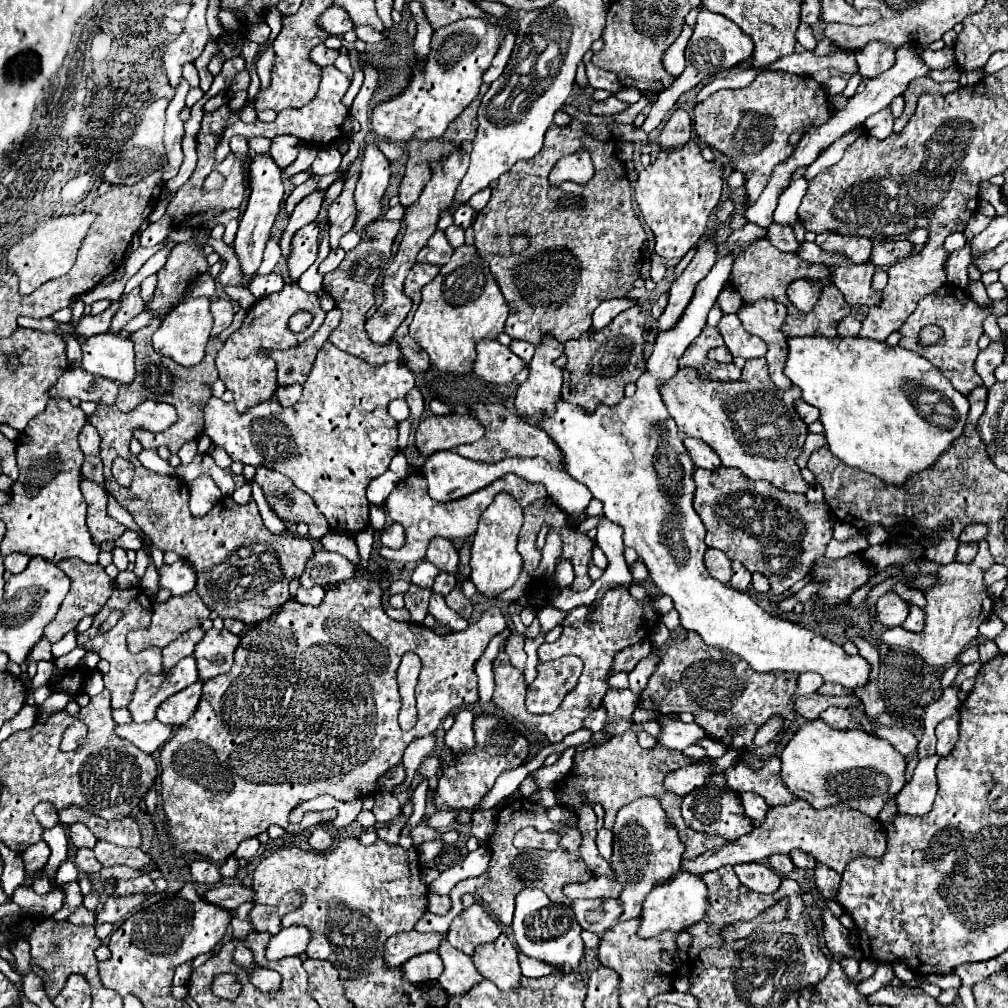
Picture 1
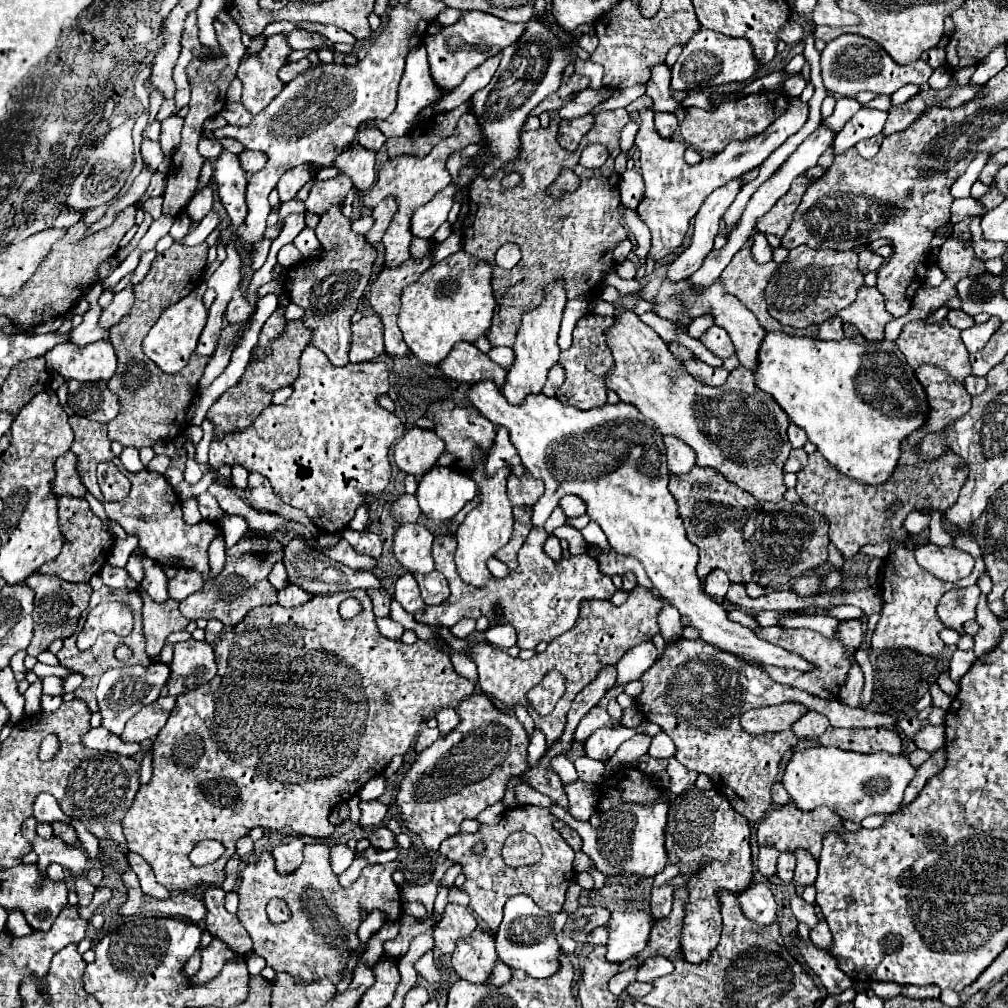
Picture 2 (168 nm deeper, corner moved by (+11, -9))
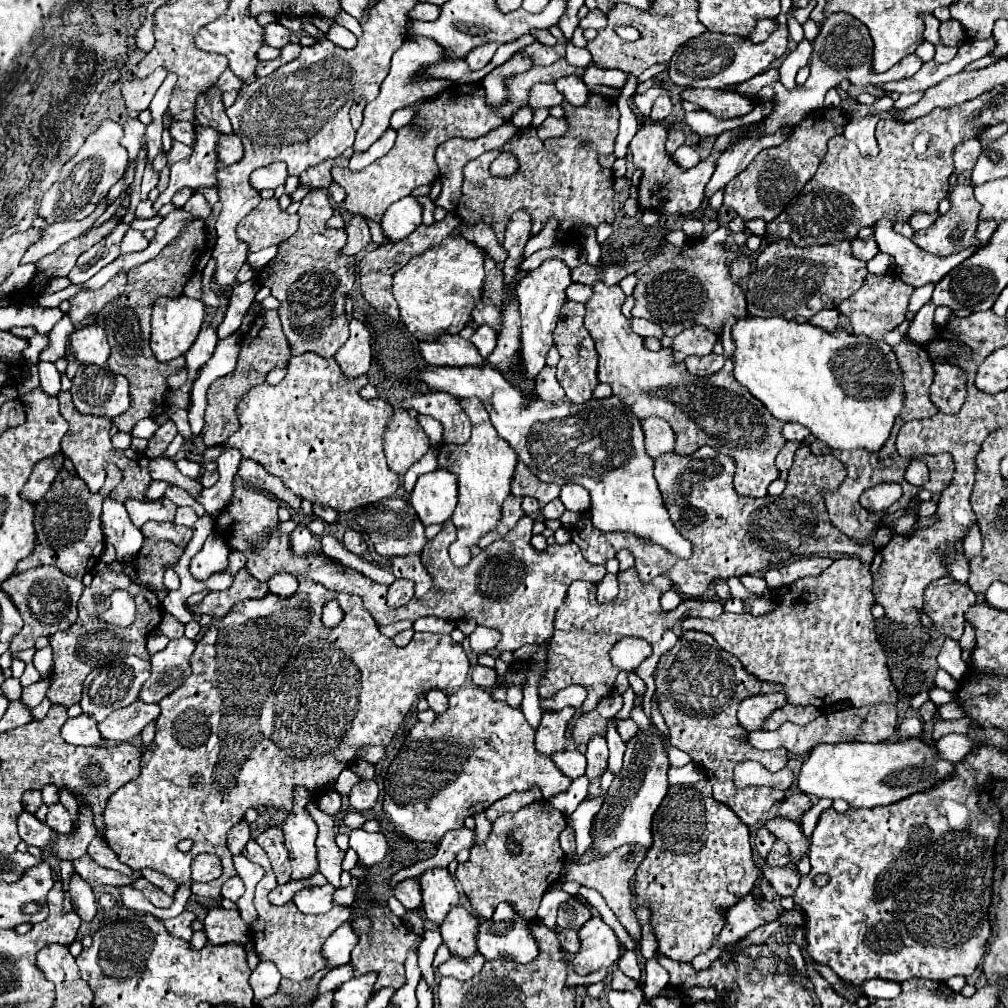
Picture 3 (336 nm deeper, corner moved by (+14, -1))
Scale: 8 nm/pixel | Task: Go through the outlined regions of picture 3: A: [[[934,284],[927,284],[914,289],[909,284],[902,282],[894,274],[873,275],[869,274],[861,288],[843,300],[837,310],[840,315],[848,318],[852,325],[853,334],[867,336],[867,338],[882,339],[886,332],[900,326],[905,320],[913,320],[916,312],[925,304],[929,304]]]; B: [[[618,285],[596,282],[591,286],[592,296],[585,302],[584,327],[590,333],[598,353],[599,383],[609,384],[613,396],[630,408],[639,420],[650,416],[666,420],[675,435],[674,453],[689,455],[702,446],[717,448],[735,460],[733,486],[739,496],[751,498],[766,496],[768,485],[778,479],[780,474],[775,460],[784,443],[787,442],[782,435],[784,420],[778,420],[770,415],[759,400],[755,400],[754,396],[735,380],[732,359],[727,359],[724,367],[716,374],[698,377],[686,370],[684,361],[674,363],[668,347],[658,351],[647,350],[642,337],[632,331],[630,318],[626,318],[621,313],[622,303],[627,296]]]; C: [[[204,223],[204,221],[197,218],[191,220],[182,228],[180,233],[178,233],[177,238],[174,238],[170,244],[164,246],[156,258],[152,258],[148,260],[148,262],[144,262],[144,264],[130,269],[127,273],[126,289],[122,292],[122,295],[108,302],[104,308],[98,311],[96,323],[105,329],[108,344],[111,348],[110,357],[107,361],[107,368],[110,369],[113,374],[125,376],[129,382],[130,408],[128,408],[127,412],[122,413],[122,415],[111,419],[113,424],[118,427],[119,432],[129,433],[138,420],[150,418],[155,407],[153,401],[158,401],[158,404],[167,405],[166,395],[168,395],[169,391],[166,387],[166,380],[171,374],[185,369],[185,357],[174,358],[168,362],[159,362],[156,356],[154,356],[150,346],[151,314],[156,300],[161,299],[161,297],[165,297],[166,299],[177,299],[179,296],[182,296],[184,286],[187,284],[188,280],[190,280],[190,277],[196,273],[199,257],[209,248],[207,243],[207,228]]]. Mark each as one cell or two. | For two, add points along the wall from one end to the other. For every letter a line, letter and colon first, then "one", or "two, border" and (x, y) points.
A: two, border (915, 289), (910, 295), (904, 315), (905, 318)
B: one
C: one

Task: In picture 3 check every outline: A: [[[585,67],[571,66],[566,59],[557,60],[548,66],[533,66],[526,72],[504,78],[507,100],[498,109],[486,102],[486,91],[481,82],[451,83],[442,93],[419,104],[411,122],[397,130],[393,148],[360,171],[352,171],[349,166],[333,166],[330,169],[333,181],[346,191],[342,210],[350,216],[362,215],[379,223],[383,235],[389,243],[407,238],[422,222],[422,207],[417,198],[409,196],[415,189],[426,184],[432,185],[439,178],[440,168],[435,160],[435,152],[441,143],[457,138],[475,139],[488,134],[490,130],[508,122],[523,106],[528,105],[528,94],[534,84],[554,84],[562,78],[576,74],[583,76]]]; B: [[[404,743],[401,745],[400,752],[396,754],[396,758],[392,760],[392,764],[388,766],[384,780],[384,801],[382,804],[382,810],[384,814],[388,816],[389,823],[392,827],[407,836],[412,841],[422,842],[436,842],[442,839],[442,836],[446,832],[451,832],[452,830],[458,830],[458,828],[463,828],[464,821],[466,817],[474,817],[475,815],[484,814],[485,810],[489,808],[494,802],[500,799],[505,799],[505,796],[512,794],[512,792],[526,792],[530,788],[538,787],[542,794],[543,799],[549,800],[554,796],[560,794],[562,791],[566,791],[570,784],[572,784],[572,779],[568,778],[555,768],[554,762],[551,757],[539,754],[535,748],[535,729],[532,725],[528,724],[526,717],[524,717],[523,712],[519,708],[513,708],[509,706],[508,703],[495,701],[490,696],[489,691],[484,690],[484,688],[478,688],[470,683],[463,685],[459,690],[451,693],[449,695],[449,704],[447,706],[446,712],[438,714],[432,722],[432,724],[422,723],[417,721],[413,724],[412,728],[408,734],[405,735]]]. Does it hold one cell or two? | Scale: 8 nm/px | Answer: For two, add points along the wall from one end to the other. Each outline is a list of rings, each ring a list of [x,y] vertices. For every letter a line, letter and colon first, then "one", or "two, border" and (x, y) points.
A: two, border (408, 195), (396, 200), (381, 215), (379, 222)
B: one

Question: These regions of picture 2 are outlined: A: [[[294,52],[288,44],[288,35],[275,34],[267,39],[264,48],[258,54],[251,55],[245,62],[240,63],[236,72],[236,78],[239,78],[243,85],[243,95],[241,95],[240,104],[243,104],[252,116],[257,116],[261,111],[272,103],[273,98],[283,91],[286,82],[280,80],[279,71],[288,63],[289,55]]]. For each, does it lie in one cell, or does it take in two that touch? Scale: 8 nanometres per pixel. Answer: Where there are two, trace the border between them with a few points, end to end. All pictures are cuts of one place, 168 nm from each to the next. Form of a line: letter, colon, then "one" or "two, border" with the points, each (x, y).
A: one

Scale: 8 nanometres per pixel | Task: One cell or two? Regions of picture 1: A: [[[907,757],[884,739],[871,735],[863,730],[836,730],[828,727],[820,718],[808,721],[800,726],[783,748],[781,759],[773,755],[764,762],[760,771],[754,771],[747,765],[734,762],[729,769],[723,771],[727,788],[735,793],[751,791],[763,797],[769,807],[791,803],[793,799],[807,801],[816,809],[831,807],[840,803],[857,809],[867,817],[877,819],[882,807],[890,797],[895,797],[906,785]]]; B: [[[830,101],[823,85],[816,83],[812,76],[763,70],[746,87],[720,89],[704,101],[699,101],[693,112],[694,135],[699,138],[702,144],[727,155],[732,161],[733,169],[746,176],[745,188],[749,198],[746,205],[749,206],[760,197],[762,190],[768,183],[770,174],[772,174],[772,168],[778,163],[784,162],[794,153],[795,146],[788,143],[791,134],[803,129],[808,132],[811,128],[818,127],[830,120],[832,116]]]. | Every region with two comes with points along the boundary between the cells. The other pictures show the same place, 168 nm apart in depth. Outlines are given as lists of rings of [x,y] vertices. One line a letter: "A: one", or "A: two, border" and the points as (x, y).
A: two, border (781, 759), (781, 779), (795, 797)
B: one

